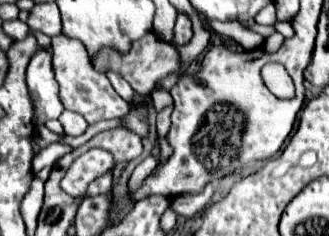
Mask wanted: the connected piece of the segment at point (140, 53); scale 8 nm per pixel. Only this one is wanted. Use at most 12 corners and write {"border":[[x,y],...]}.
{"border":[[152,32],[128,54],[102,48],[92,64],[116,70],[140,96],[166,76],[180,76],[172,44]]}

